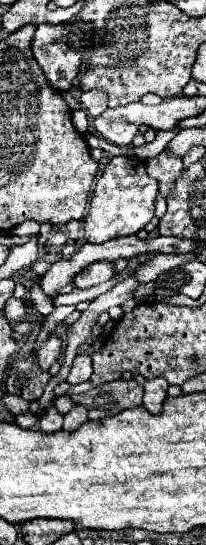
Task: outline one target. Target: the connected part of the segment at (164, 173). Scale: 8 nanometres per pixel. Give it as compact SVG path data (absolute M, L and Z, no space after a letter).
M161 151L159 155L145 159L145 169L147 169L149 177L157 179L159 193L163 197L167 197L169 189L173 189L173 181L183 171L183 163L181 163L179 155L171 153L171 151Z

